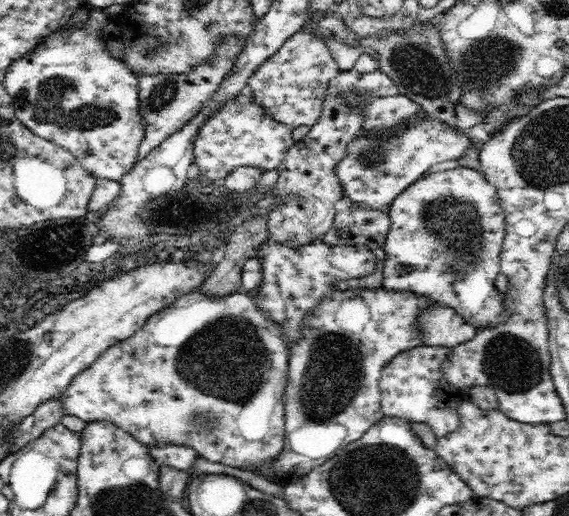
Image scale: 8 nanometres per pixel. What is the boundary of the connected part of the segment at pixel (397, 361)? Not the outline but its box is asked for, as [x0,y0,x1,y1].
[380,345,469,438]

